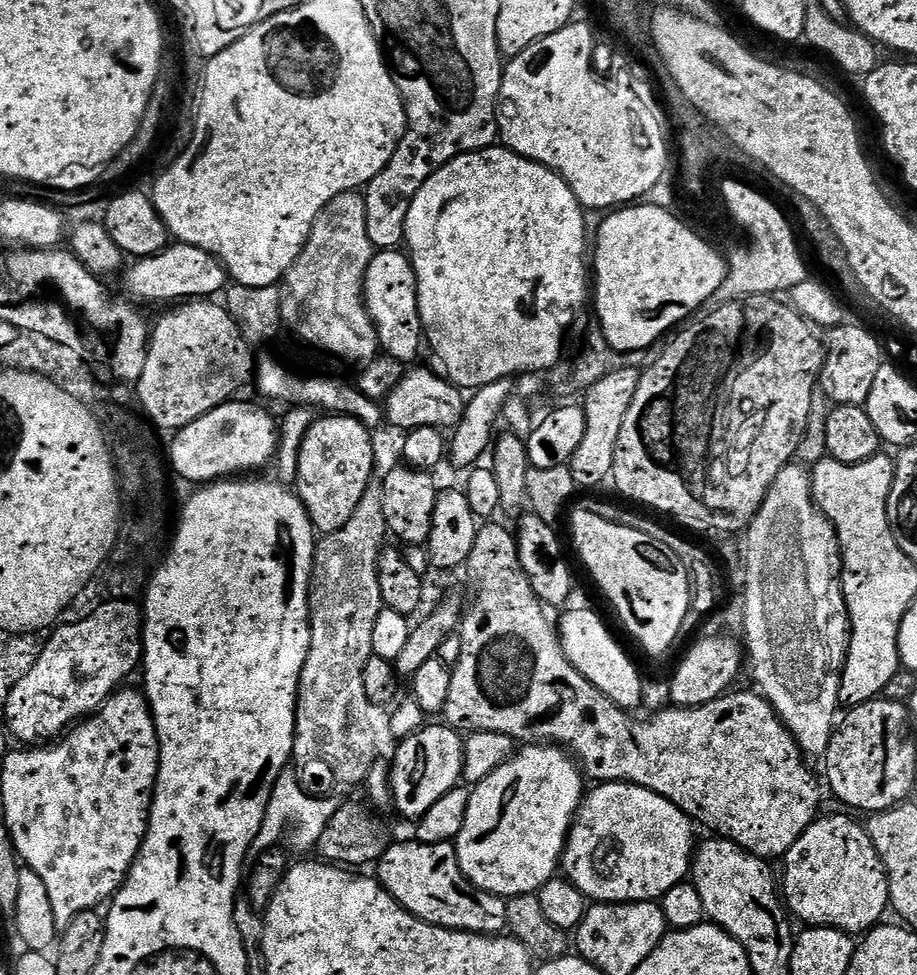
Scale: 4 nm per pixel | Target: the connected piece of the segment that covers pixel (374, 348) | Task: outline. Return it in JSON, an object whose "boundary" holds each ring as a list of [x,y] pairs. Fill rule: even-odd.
{"boundary":[[[359,191],[338,194],[318,214],[310,238],[279,285],[281,318],[300,340],[340,360],[364,366],[381,355],[378,330],[364,301],[364,279],[374,249],[366,234],[366,202]]]}

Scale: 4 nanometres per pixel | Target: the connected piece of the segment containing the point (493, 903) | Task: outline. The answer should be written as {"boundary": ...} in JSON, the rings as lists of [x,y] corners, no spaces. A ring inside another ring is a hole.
{"boundary":[[[393,842],[374,868],[381,886],[407,912],[434,926],[452,928],[456,932],[479,932],[482,936],[494,936],[507,929],[508,906],[505,897],[490,894],[468,881],[460,869],[455,843],[411,843]]]}

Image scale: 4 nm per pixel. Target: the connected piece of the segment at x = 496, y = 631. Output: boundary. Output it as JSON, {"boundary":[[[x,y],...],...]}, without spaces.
{"boundary":[[[488,522],[477,527],[474,538],[474,550],[470,550],[470,558],[466,565],[468,576],[472,579],[472,588],[476,591],[476,597],[472,600],[472,605],[467,605],[463,613],[458,635],[462,642],[462,654],[458,654],[458,662],[451,665],[450,692],[446,697],[443,719],[450,728],[455,728],[461,734],[471,734],[473,732],[493,732],[494,734],[506,734],[513,742],[551,742],[557,746],[563,746],[578,761],[583,775],[589,781],[601,784],[637,784],[646,790],[654,790],[654,794],[662,794],[670,802],[674,802],[681,810],[692,817],[697,825],[705,824],[708,828],[713,828],[717,837],[725,840],[733,840],[740,848],[745,848],[747,852],[752,852],[769,862],[774,858],[782,858],[802,838],[802,834],[811,824],[818,819],[820,808],[820,792],[816,789],[816,780],[812,777],[810,769],[804,765],[806,756],[801,751],[796,740],[788,733],[788,727],[781,722],[779,714],[772,709],[772,703],[765,700],[759,691],[736,692],[719,696],[708,704],[703,704],[697,708],[677,708],[667,706],[661,710],[657,716],[652,716],[649,720],[639,720],[636,714],[629,709],[620,708],[602,690],[598,690],[566,658],[566,654],[560,645],[560,637],[557,629],[548,621],[545,605],[541,603],[536,591],[532,588],[532,583],[528,581],[528,575],[520,569],[520,559],[518,558],[518,546],[511,527],[503,528],[497,522]]]}

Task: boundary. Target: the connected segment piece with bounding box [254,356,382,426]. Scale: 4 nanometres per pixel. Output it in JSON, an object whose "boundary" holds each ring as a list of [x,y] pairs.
{"boundary":[[[264,356],[255,361],[254,381],[260,387],[260,392],[268,396],[269,401],[282,400],[291,406],[301,404],[304,408],[321,408],[319,411],[324,414],[335,414],[338,416],[353,416],[355,420],[363,420],[369,425],[376,426],[382,420],[382,408],[371,395],[359,392],[356,388],[351,388],[344,380],[339,380],[336,376],[323,376],[316,372],[313,376],[303,376],[300,372],[295,372],[288,364],[283,364],[276,356]]]}

